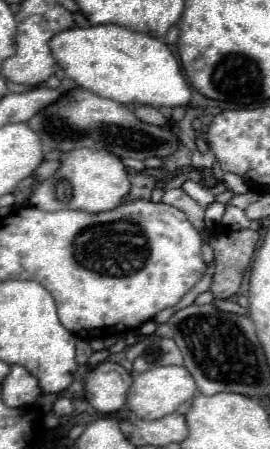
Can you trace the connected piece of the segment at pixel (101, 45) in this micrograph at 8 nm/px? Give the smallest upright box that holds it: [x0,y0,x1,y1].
[50,25,190,107]

